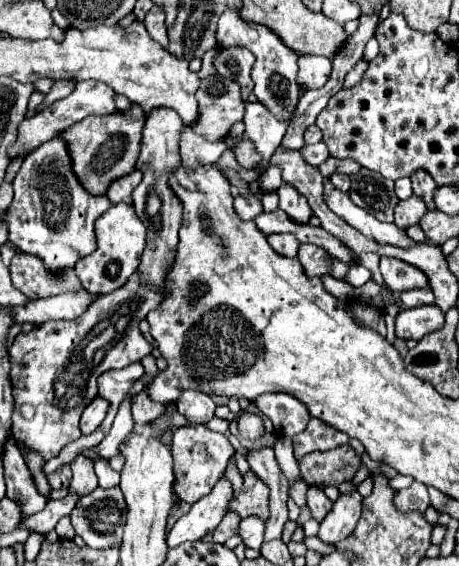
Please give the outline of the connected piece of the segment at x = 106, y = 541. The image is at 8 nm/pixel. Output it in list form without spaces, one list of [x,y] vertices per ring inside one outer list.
[[[120,487],[94,489],[78,501],[70,517],[76,535],[80,535],[86,545],[94,549],[118,547],[122,541],[122,523],[126,521],[126,503]]]

